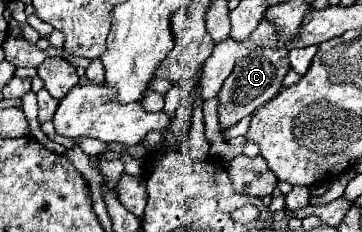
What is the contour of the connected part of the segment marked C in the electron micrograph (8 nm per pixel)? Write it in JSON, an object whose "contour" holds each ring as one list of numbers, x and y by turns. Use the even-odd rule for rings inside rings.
{"contour":[[259,47,255,51,255,55,249,55,249,57,243,57,237,61,233,73,225,79,225,83,217,95,221,133,225,133,229,127,237,125,243,117,257,111,261,105,265,105,269,99,273,99,281,91,281,81,283,81,285,73,289,71,287,53,289,53,287,47,281,47,281,49]]}

